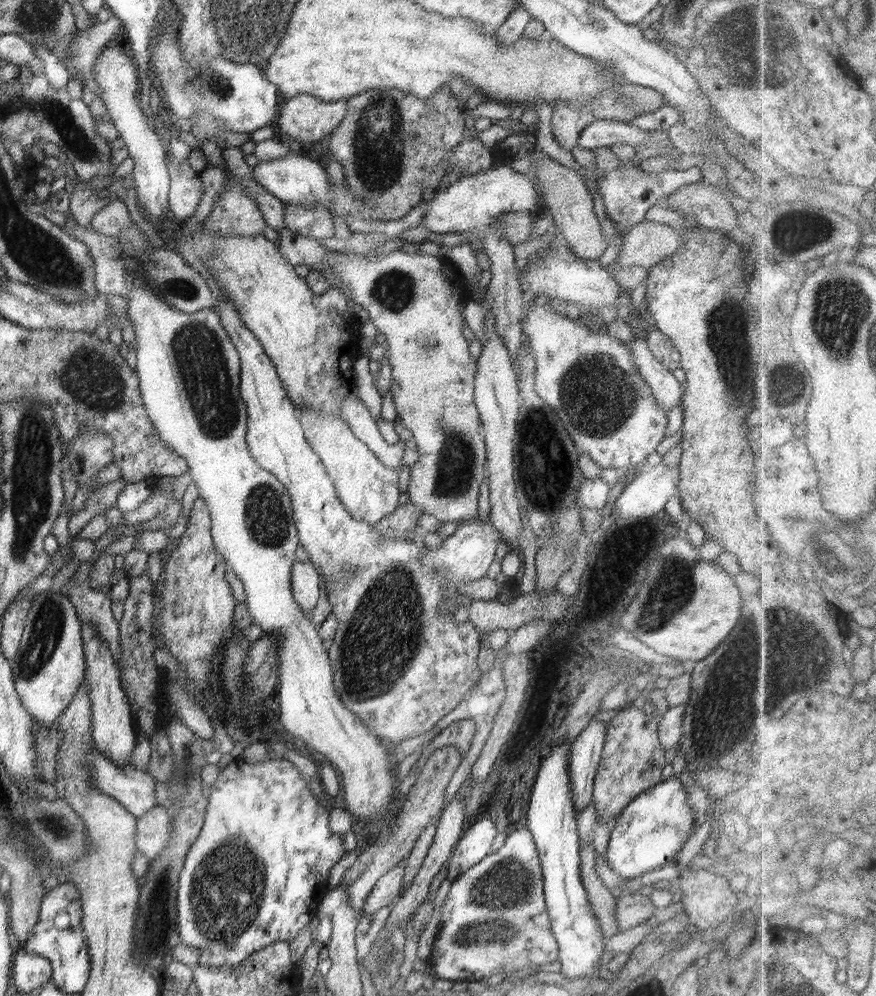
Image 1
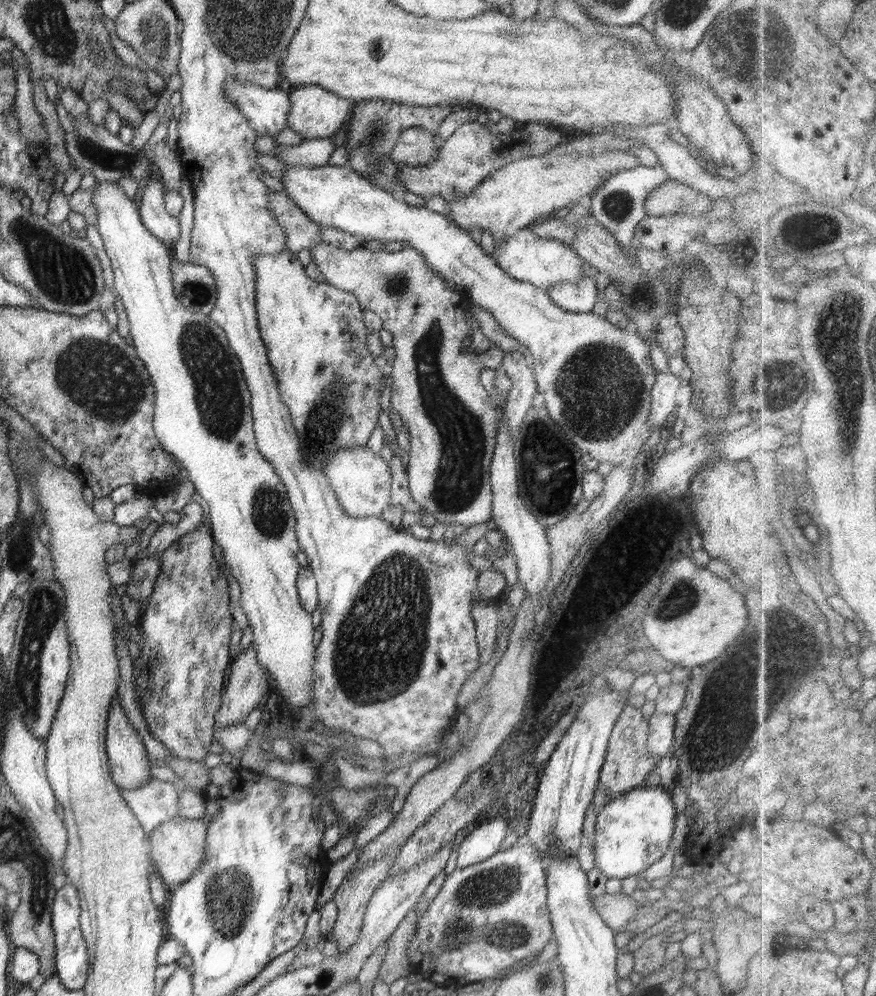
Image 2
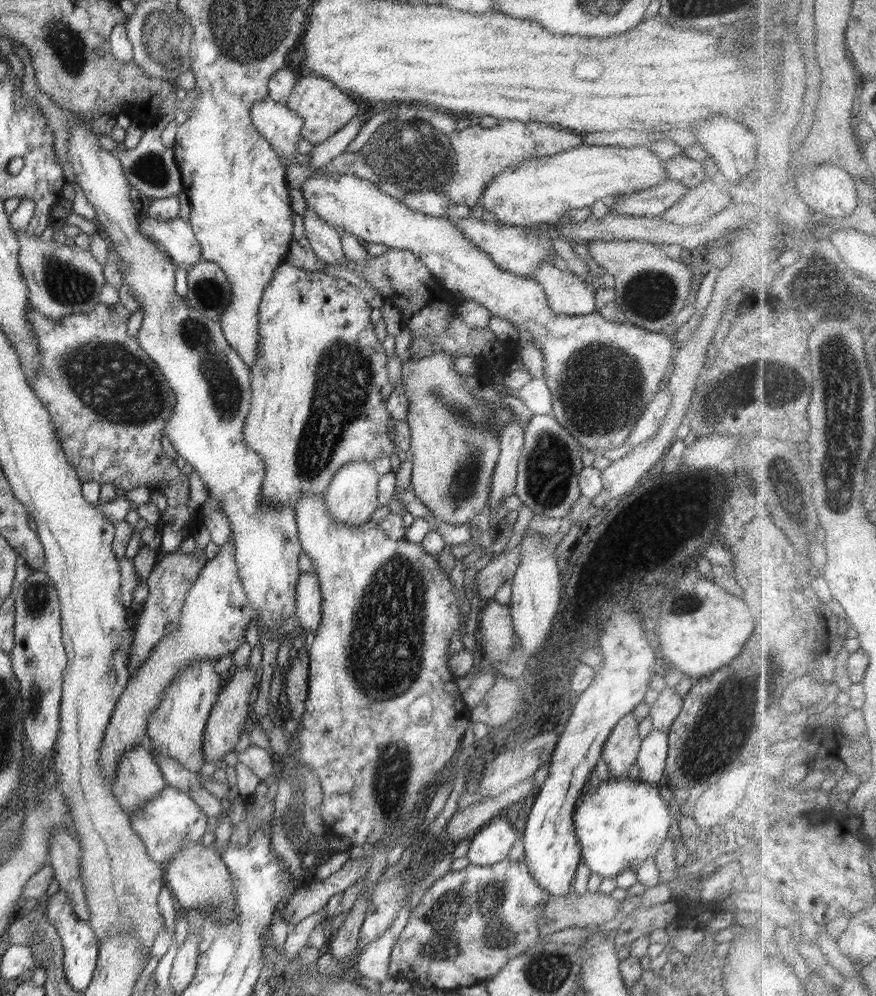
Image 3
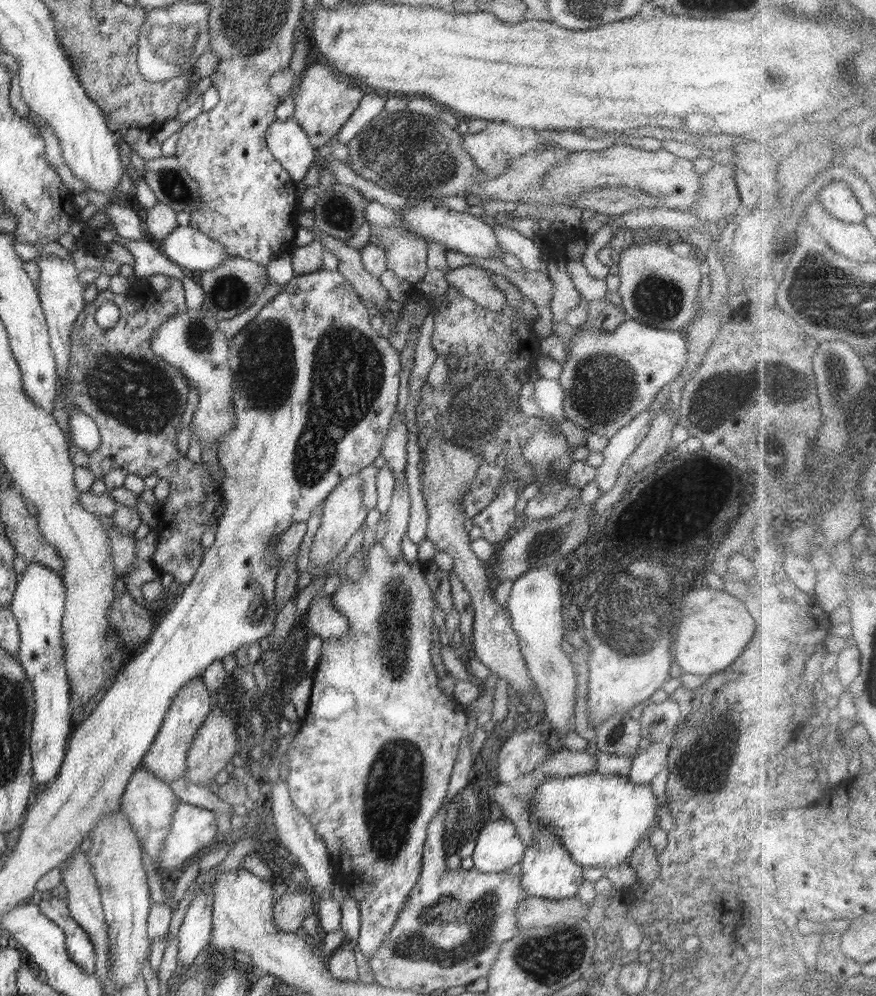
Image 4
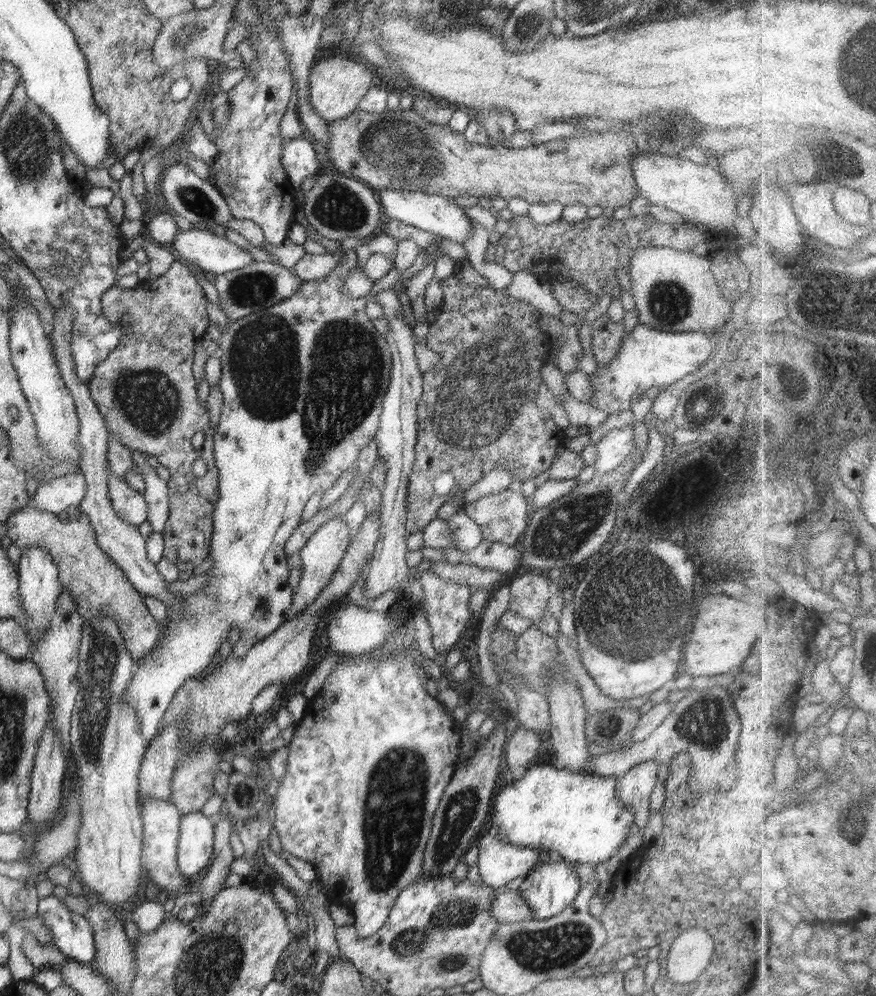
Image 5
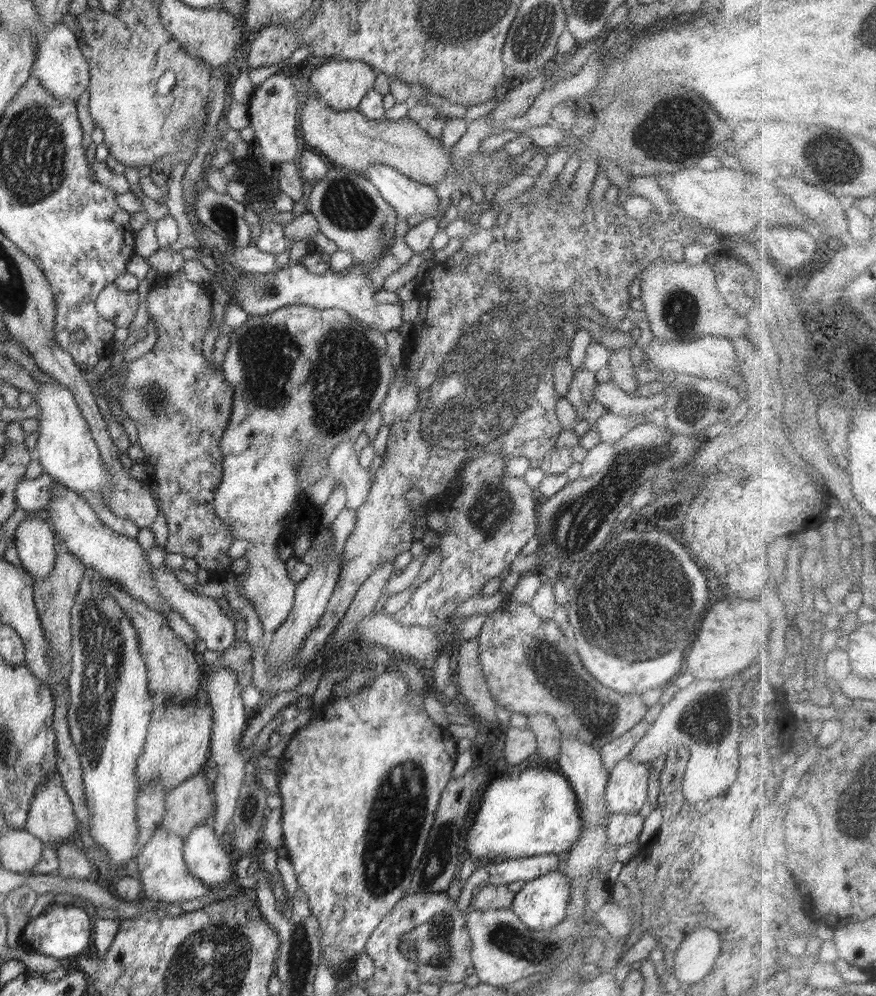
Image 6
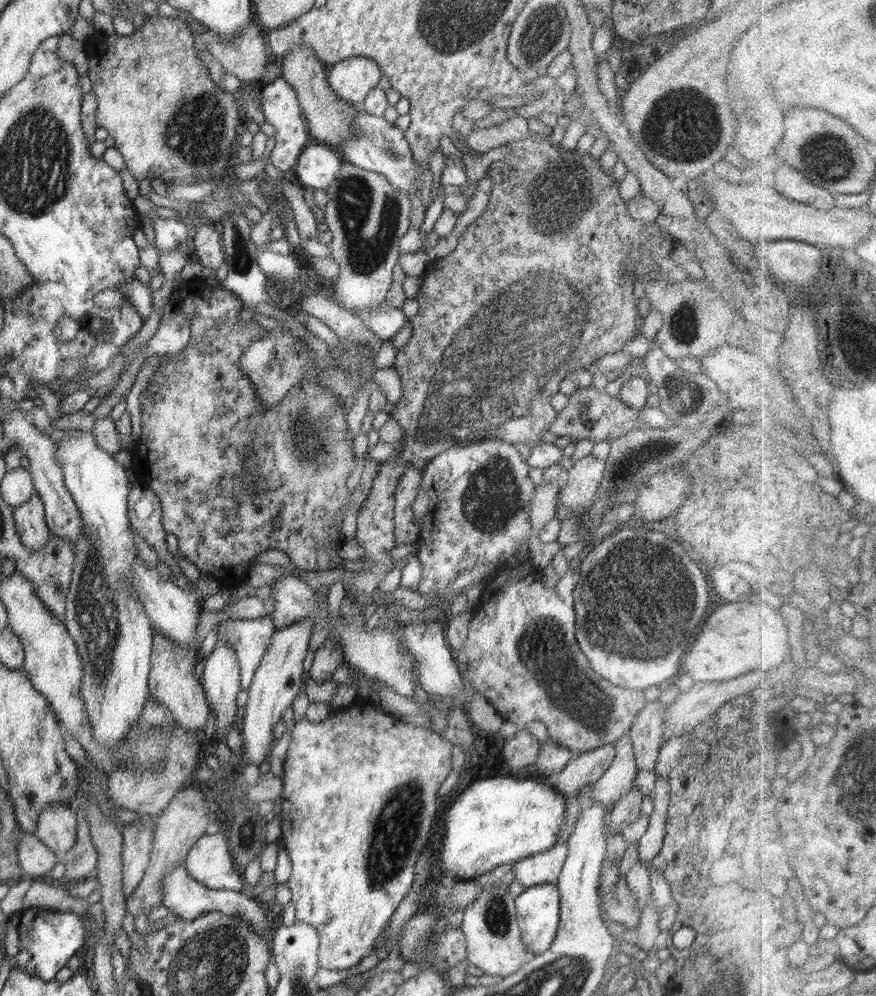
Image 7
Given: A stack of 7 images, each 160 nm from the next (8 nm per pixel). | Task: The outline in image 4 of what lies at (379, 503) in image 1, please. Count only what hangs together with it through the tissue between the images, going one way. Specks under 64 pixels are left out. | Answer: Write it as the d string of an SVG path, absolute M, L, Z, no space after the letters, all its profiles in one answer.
M356 474L345 478L322 502L321 522L310 547L309 560L318 566L324 566L338 556L346 543L365 524L368 508L363 503L363 493L367 488L363 480Z

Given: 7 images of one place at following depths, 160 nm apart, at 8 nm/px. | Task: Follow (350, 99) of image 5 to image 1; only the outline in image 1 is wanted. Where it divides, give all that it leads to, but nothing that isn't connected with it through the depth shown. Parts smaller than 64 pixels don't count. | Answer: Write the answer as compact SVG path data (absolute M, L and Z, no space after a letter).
M299 94L287 99L286 104L278 110L273 124L284 140L318 142L333 132L346 116L347 110L346 99L324 102L309 94Z

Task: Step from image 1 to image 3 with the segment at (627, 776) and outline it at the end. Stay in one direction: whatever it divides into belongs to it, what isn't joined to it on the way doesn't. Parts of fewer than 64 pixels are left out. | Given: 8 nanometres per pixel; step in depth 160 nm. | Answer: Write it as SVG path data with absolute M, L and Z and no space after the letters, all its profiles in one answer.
M634 713L618 721L604 743L601 758L609 768L609 779L635 774L637 756L641 747L639 722Z

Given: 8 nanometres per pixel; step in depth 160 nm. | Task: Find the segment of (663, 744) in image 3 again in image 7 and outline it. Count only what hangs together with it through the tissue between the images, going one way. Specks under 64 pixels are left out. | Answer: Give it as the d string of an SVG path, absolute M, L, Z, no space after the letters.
M628 733L622 738L618 739L615 743L615 759L613 763L604 771L602 778L600 778L594 785L588 785L587 788L583 788L580 797L566 799L566 815L564 815L564 821L562 821L562 827L560 827L559 842L565 842L570 834L574 832L574 826L576 826L577 816L580 816L580 810L582 806L588 806L590 802L602 803L605 808L609 807L609 804L618 803L628 791L632 791L636 785L636 774L638 774L637 764L635 761L635 754L633 753L633 746L629 740Z

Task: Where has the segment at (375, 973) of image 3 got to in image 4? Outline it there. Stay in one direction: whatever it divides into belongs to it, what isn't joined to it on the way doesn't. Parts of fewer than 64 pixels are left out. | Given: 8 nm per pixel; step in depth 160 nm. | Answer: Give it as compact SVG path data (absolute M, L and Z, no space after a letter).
M378 542L374 543L367 551L368 559L365 560L366 571L363 576L358 578L358 580L351 580L349 577L345 576L342 577L343 581L334 595L330 596L332 599L332 606L341 612L348 620L349 620L349 635L344 637L343 639L338 639L335 641L324 641L322 643L320 660L318 662L317 668L313 673L313 683L311 688L311 695L309 700L309 705L307 708L306 716L303 718L302 725L292 742L289 744L289 748L286 753L286 762L287 762L287 778L284 780L286 782L286 786L288 789L288 794L290 794L290 802L292 802L292 806L302 816L306 816L308 818L308 822L310 822L310 826L314 828L314 832L318 838L321 839L321 842L324 842L324 846L326 846L326 850L328 850L328 856L330 856L330 860L334 865L334 872L335 872L335 880L336 882L343 884L344 886L350 887L354 884L354 880L362 880L363 887L366 886L365 882L375 882L374 889L366 895L366 899L361 902L359 905L359 911L361 914L360 920L360 930L359 930L359 938L355 940L356 949L362 950L362 954L364 956L373 956L378 952L379 946L383 945L383 942L386 941L386 935L392 931L394 927L394 923L398 921L399 912L402 910L404 906L404 902L407 901L407 898L410 896L414 885L417 883L418 877L420 876L421 868L422 868L422 860L423 860L423 849L425 846L425 840L428 836L428 826L430 826L430 822L432 822L432 818L440 812L440 808L442 808L444 804L444 800L446 800L446 796L448 794L448 788L450 784L451 772L453 771L453 766L457 761L457 754L459 751L460 741L462 737L467 732L466 726L466 714L467 711L462 707L462 705L457 701L453 695L446 695L442 692L442 688L438 686L438 675L434 671L434 663L432 663L432 659L430 657L430 646L432 642L432 626L434 624L432 620L432 613L433 607L436 606L438 603L436 599L433 597L433 592L428 586L428 582L426 580L426 571L428 568L428 564L423 563L420 560L417 560L415 563L410 563L406 561L404 557L398 557L397 559L391 559L389 557L388 551Z

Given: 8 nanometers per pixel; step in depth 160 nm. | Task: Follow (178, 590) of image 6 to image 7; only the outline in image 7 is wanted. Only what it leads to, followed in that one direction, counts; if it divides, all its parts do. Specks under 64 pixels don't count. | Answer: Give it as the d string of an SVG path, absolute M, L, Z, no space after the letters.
M268 614L255 619L230 619L218 624L217 642L227 642L237 654L242 689L249 688L257 666L269 647L272 633L276 630Z

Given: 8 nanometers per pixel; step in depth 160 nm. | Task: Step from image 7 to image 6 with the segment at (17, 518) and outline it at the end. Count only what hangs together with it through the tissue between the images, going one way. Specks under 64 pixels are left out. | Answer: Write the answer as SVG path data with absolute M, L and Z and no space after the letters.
M43 519L23 520L13 537L19 562L33 580L44 579L55 567L54 531Z

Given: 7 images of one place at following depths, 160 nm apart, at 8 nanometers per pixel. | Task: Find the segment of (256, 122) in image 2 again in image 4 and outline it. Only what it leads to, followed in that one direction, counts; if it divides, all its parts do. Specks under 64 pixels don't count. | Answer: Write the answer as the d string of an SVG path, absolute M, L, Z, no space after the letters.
M274 119L266 129L266 144L296 184L303 180L312 162L320 162L308 133L293 119Z

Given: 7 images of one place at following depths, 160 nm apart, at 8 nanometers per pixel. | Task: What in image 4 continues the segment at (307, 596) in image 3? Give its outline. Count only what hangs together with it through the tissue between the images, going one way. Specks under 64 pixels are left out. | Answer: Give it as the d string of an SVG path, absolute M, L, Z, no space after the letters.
M324 591L316 592L306 609L306 626L324 641L335 641L349 635L349 620L336 610Z

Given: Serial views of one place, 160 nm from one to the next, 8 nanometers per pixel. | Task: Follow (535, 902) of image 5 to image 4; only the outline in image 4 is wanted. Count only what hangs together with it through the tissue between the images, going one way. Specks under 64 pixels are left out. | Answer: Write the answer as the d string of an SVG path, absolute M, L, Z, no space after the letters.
M537 828L533 834L532 844L527 846L520 864L522 874L521 885L530 897L540 897L559 901L577 896L578 888L583 882L584 868L579 866L570 854L562 848L560 837L550 828Z

